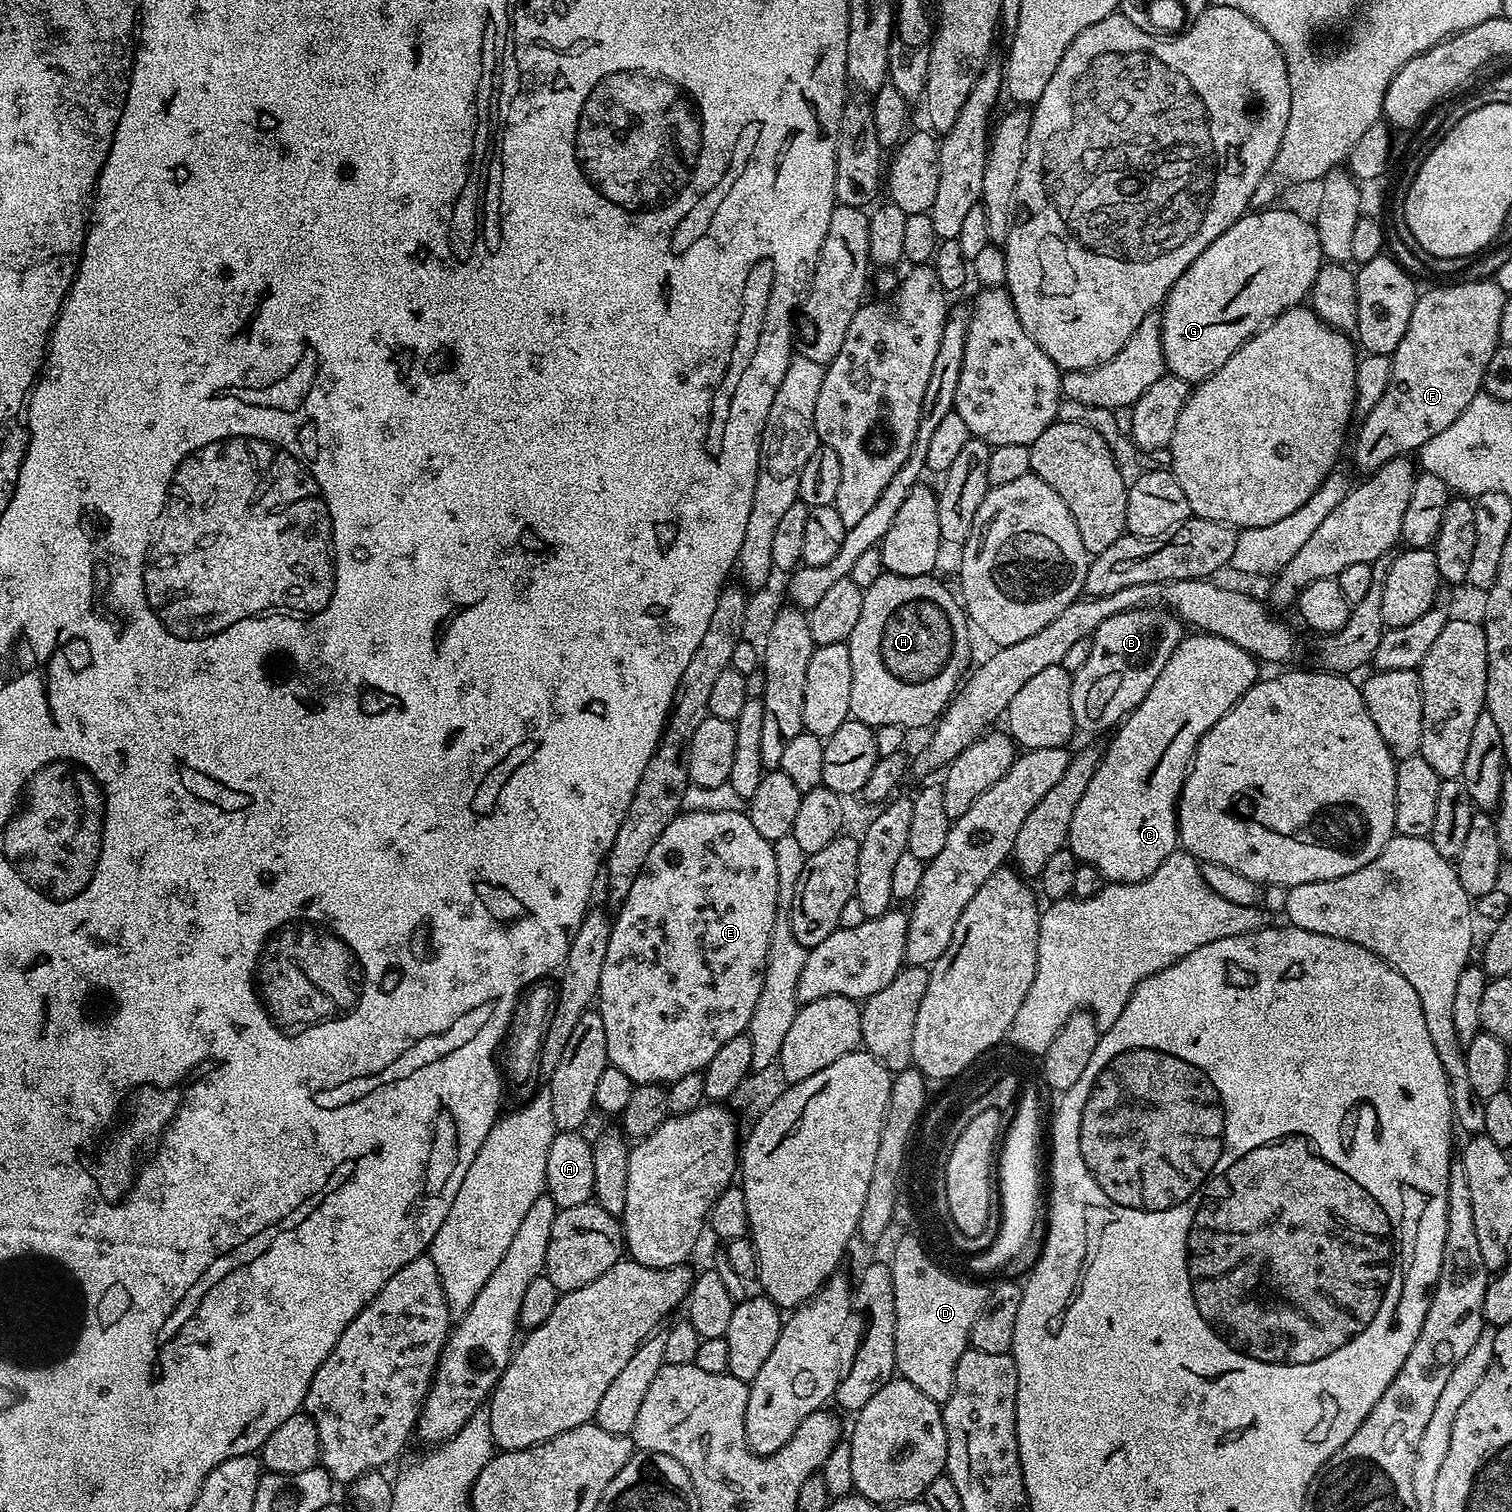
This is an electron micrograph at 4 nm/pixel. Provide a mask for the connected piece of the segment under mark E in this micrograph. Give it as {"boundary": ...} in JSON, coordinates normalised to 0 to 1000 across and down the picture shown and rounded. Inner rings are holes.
{"boundary":[[[475,536],[474,537],[454,537],[446,540],[438,549],[430,567],[427,567],[426,575],[419,581],[417,591],[414,591],[413,597],[409,599],[408,606],[405,608],[405,617],[401,626],[401,636],[398,636],[398,647],[396,657],[396,669],[398,679],[401,679],[401,694],[402,703],[411,708],[419,718],[436,717],[441,718],[454,710],[465,710],[466,706],[483,689],[483,687],[494,683],[496,671],[501,665],[501,657],[504,657],[504,649],[507,644],[507,636],[509,628],[509,618],[513,609],[515,599],[515,573],[512,573],[511,556],[504,554],[499,544],[496,544],[494,536]]]}

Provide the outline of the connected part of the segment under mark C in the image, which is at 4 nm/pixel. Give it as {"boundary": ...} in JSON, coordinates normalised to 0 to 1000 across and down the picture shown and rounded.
{"boundary":[[[784,420],[781,423],[780,427],[776,430],[776,433],[774,433],[771,440],[769,440],[769,446],[766,446],[763,454],[761,454],[758,462],[749,472],[744,474],[740,481],[737,482],[737,486],[738,487],[733,491],[733,495],[731,494],[729,495],[728,506],[725,508],[724,515],[721,515],[721,520],[718,520],[718,525],[716,525],[716,530],[713,530],[713,536],[710,536],[710,544],[708,544],[706,561],[712,565],[714,571],[724,573],[728,576],[731,583],[736,585],[749,585],[761,581],[761,578],[763,578],[763,575],[766,575],[766,573],[769,573],[769,570],[771,570],[771,567],[774,567],[774,565],[778,563],[778,533],[780,530],[780,523],[783,519],[783,514],[785,513],[788,501],[791,499],[791,494],[794,492],[794,489],[800,483],[800,480],[803,480],[803,478],[806,478],[806,475],[808,475],[808,472],[813,471],[821,462],[821,459],[824,459],[824,456],[827,456],[831,453],[831,450],[834,446],[834,440],[831,435],[827,434],[824,430],[821,430],[821,427],[816,427],[816,425],[813,425],[808,421],[788,420],[791,421]]]}

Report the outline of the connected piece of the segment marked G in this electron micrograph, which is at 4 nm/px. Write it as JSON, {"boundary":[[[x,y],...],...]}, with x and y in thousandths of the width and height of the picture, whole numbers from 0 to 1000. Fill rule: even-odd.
{"boundary":[[[847,136],[828,139],[811,151],[776,187],[769,202],[769,233],[771,244],[774,248],[790,255],[800,250],[827,222],[831,222],[839,212],[844,211],[852,204],[863,200],[869,189],[869,184],[874,174],[870,147]]]}

